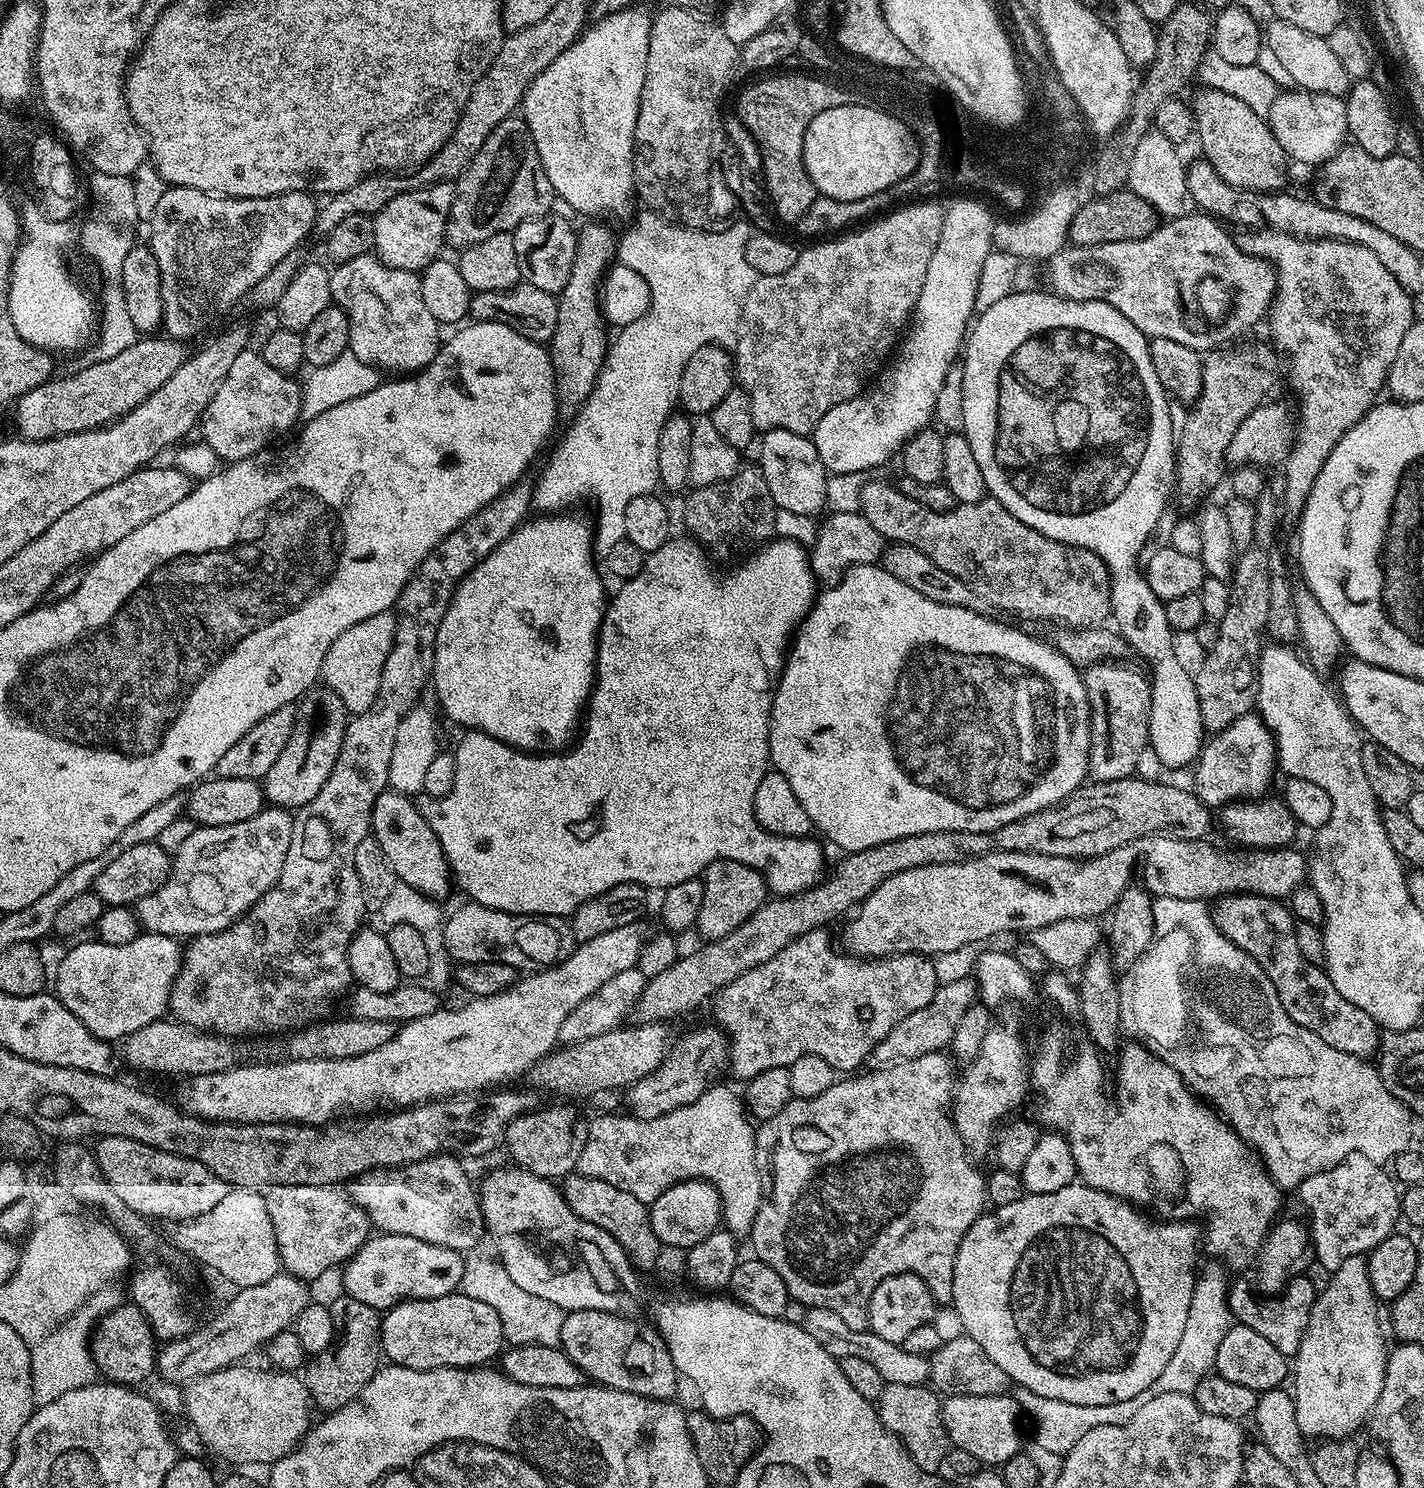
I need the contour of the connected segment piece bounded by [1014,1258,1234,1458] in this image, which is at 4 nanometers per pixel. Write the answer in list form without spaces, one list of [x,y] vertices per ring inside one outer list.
[[[1212,1258],[1207,1261],[1209,1264],[1199,1269],[1194,1282],[1194,1294],[1188,1296],[1190,1302],[1190,1311],[1186,1317],[1186,1326],[1182,1333],[1182,1338],[1178,1341],[1178,1346],[1174,1349],[1174,1355],[1170,1358],[1170,1362],[1166,1366],[1166,1370],[1162,1370],[1162,1374],[1158,1374],[1158,1378],[1154,1378],[1154,1382],[1146,1390],[1142,1390],[1142,1394],[1138,1394],[1134,1398],[1130,1398],[1126,1402],[1114,1402],[1110,1406],[1078,1406],[1074,1402],[1062,1402],[1058,1398],[1042,1398],[1042,1394],[1034,1394],[1030,1390],[1017,1387],[1014,1395],[1016,1401],[1020,1404],[1020,1411],[1025,1417],[1032,1419],[1032,1424],[1036,1427],[1036,1444],[1044,1452],[1053,1452],[1057,1458],[1063,1458],[1074,1446],[1074,1442],[1078,1442],[1078,1438],[1082,1438],[1082,1434],[1094,1430],[1094,1426],[1114,1426],[1115,1424],[1125,1424],[1130,1422],[1130,1418],[1134,1418],[1134,1414],[1138,1414],[1138,1410],[1142,1410],[1142,1406],[1146,1406],[1146,1402],[1152,1396],[1158,1394],[1166,1394],[1173,1392],[1174,1394],[1189,1395],[1198,1386],[1198,1382],[1202,1382],[1204,1376],[1209,1375],[1215,1369],[1216,1359],[1218,1358],[1218,1345],[1222,1342],[1222,1338],[1226,1338],[1226,1330],[1230,1330],[1234,1323],[1232,1319],[1232,1311],[1228,1306],[1228,1285],[1230,1276],[1224,1273],[1225,1265],[1221,1261]]]

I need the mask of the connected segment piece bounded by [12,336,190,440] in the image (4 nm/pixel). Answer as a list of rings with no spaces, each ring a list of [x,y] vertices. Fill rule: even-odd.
[[[146,336],[137,339],[134,345],[115,352],[99,361],[89,363],[90,366],[64,378],[55,377],[35,387],[19,397],[12,406],[17,435],[26,440],[51,440],[66,433],[84,432],[92,428],[103,427],[120,419],[130,410],[161,388],[163,382],[171,377],[188,360],[190,350],[177,337]]]

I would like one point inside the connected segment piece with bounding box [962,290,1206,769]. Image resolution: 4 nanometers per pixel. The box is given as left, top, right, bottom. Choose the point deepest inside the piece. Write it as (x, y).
(1069, 422)

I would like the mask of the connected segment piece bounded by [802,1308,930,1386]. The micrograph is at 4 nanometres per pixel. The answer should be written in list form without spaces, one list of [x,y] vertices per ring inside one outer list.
[[[809,1308],[803,1313],[802,1326],[822,1350],[826,1350],[831,1356],[837,1358],[863,1358],[865,1362],[870,1362],[878,1369],[878,1374],[882,1374],[885,1384],[897,1384],[898,1386],[914,1386],[915,1384],[928,1384],[930,1366],[928,1357],[910,1354],[903,1344],[886,1342],[886,1338],[878,1338],[878,1334],[867,1330],[850,1330],[834,1310],[825,1308]]]

